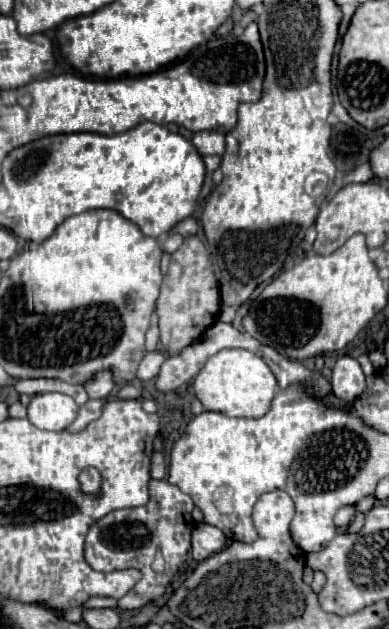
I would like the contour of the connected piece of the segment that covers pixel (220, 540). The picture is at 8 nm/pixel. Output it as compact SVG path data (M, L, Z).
M200 523L192 531L192 557L196 561L204 561L212 553L218 553L226 545L226 537L220 529Z

